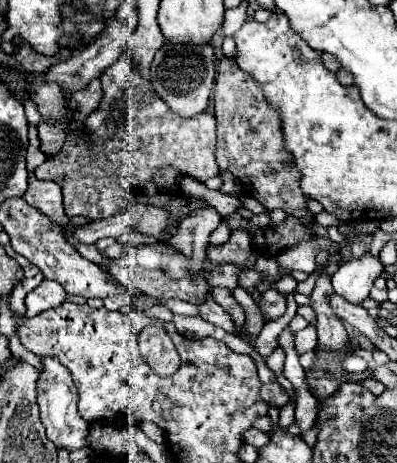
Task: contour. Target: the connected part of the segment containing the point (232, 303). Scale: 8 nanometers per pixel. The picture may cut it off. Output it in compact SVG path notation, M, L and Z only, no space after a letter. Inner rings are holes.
M215 287L215 289L211 289L211 293L213 293L213 299L235 319L235 331L233 331L233 335L239 335L239 331L243 329L243 323L245 323L245 313L243 313L241 305L233 299L233 293L229 289Z

